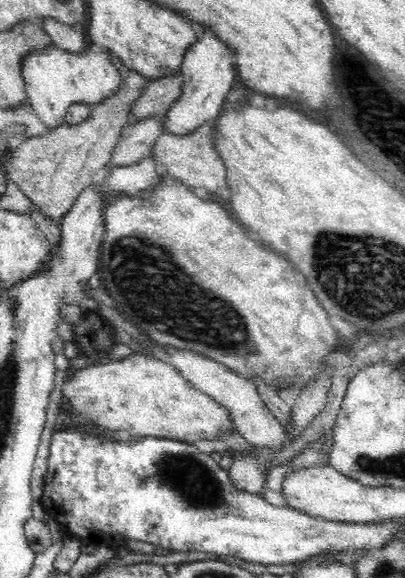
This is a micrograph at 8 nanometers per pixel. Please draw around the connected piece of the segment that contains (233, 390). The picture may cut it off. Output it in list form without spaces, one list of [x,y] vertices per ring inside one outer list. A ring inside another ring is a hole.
[[[189,349],[175,350],[173,354],[169,354],[167,362],[174,366],[185,380],[191,382],[195,389],[213,398],[215,402],[226,408],[234,428],[244,436],[249,444],[254,447],[278,449],[285,442],[286,432],[280,420],[259,397],[254,382],[249,382],[249,379],[239,376],[237,372],[229,370],[227,366],[221,366],[221,363]]]

